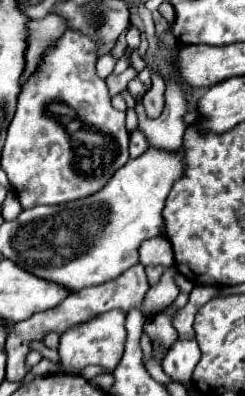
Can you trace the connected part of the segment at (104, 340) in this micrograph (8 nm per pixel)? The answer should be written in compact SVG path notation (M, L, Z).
M112 309L106 311L86 323L80 323L76 327L70 327L68 331L64 331L60 335L60 343L58 343L58 353L60 359L66 367L68 373L80 373L82 367L86 365L100 365L108 371L114 371L114 367L118 365L118 359L124 351L124 343L126 343L126 315L120 309Z

